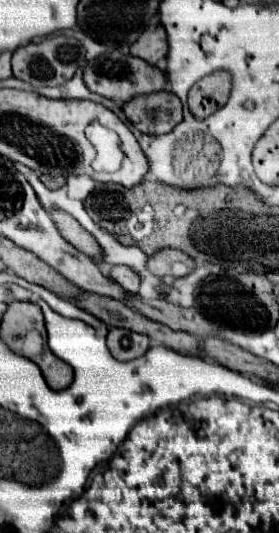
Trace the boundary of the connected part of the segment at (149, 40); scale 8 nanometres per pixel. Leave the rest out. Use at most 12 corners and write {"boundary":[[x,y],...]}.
{"boundary":[[163,25],[147,27],[131,45],[131,55],[151,65],[167,55]]}

